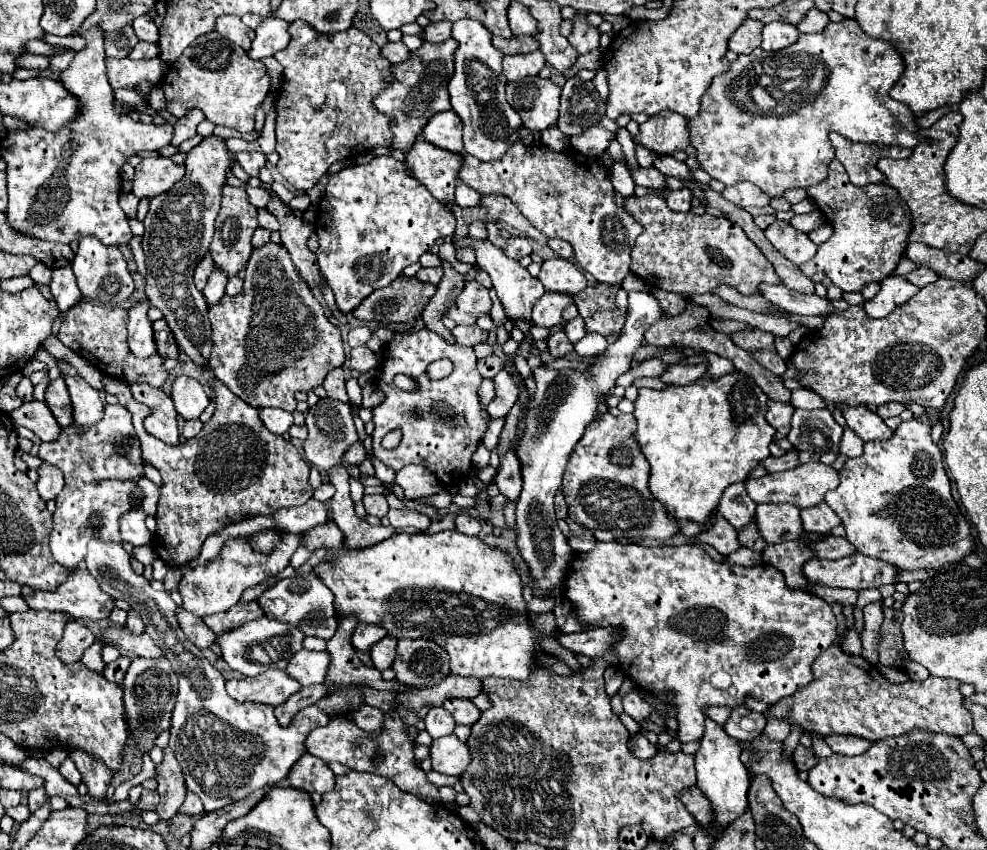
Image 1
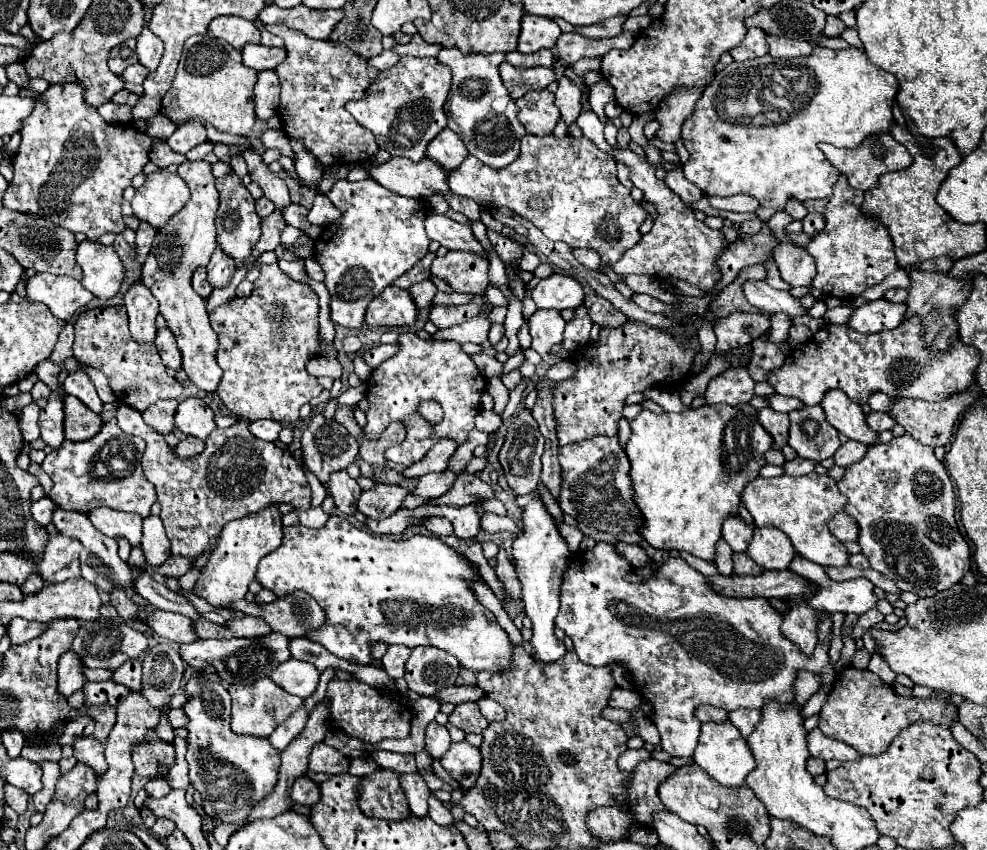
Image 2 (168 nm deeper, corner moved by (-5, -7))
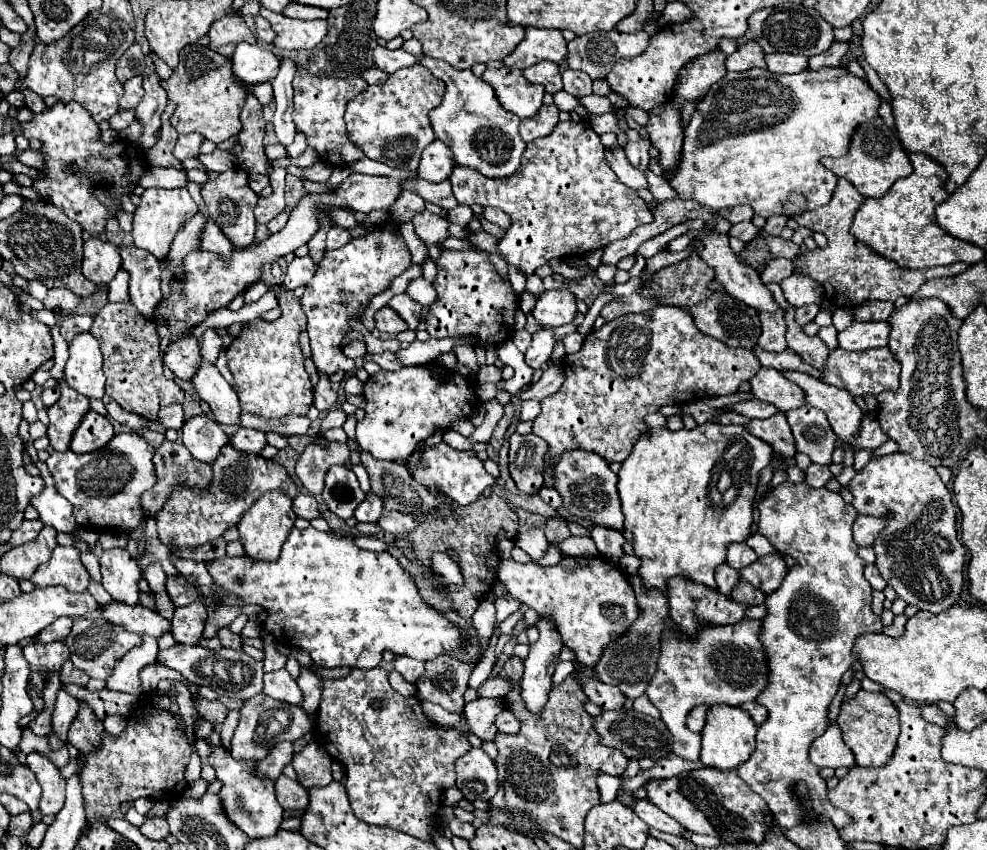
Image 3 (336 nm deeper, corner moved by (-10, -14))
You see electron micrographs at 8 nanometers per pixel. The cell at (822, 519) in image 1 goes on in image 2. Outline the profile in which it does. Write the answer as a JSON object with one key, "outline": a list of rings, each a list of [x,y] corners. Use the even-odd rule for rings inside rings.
{"outline":[[[838,512],[836,516],[832,516],[832,520],[828,522],[828,530],[840,540],[840,542],[852,542],[858,538],[858,528],[852,522],[852,518],[844,512]]]}

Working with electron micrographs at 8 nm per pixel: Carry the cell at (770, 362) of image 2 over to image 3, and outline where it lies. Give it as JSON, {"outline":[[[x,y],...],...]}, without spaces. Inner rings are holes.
{"outline":[[[777,309],[775,313],[769,311],[757,311],[759,319],[761,319],[761,337],[759,337],[759,347],[763,347],[765,351],[785,351],[787,343],[785,343],[785,319],[783,319],[783,309]]]}

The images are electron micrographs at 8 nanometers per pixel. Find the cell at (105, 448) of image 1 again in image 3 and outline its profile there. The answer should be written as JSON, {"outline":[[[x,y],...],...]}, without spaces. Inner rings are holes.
{"outline":[[[117,433],[109,445],[99,451],[85,455],[53,451],[45,463],[57,483],[57,491],[73,505],[73,517],[79,527],[129,535],[145,519],[139,507],[141,493],[155,485],[151,453],[153,447],[141,435]]]}

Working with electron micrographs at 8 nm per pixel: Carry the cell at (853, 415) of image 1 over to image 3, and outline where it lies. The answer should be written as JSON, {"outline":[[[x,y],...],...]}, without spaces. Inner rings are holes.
{"outline":[[[783,369],[781,373],[805,391],[807,405],[817,407],[827,415],[835,435],[847,441],[849,445],[853,445],[853,435],[857,435],[857,427],[861,425],[861,417],[863,417],[863,411],[853,401],[853,395],[823,381],[817,381],[807,373],[789,371],[789,369]]]}

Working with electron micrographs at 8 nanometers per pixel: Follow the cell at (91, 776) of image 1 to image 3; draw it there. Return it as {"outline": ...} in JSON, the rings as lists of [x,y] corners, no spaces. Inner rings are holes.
{"outline":[[[81,701],[77,717],[69,727],[69,743],[75,745],[79,751],[93,753],[93,749],[101,739],[101,731],[103,731],[103,721],[97,719],[95,713],[89,709],[89,705]]]}

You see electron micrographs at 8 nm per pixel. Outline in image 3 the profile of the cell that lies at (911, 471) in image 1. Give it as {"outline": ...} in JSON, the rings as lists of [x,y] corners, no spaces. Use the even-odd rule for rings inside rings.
{"outline":[[[893,453],[877,461],[869,461],[867,467],[851,479],[849,491],[855,497],[853,507],[859,513],[889,517],[885,531],[881,531],[881,535],[873,543],[877,555],[875,565],[879,567],[881,577],[887,581],[887,585],[891,585],[907,605],[915,605],[919,611],[941,613],[953,607],[959,601],[963,589],[965,547],[957,539],[955,507],[951,501],[951,493],[939,479],[939,473],[933,467],[927,467],[925,461],[915,461],[905,453]]]}

